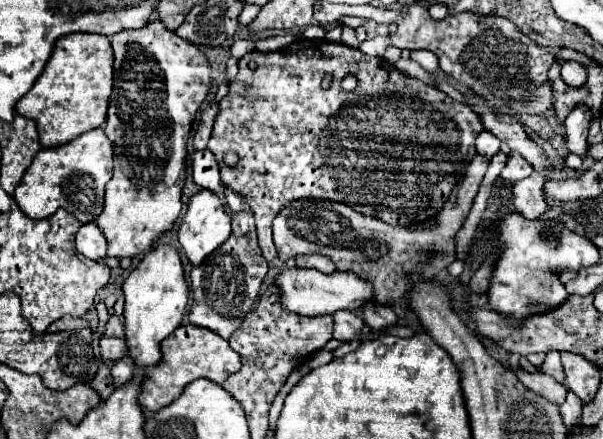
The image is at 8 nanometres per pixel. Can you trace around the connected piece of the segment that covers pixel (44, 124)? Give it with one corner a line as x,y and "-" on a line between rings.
68,34
56,42
44,72
38,76
32,90
16,104
16,112
20,116
26,116
38,124
40,144
44,148
60,146
88,130
100,128
106,122
108,100
114,84
112,64
112,46
106,36

